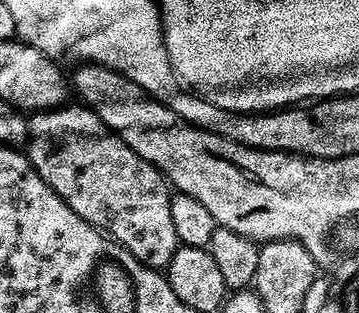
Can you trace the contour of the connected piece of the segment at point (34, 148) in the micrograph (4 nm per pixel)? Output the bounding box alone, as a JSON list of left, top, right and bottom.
[25,102,181,270]

